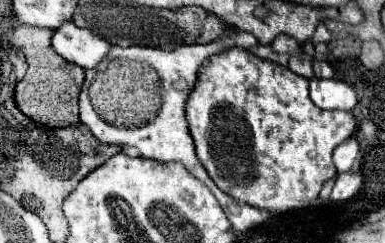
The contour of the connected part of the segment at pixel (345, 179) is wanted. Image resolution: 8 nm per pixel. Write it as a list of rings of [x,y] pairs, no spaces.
[[[339,173],[337,181],[331,191],[331,201],[347,201],[361,189],[361,175],[359,173]]]

